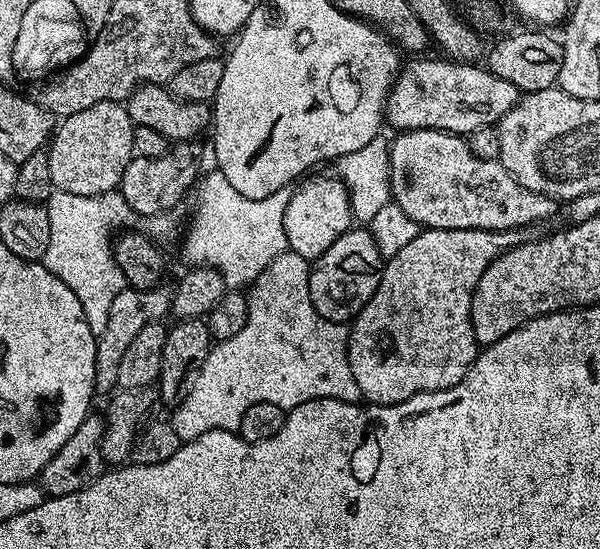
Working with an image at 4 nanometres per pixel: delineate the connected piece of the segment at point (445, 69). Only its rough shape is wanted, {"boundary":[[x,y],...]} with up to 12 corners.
{"boundary":[[413,58],[389,91],[394,129],[468,134],[522,93],[488,67]]}

